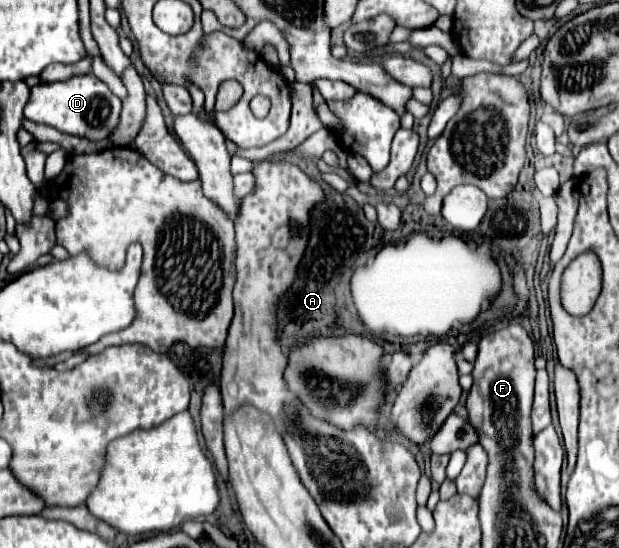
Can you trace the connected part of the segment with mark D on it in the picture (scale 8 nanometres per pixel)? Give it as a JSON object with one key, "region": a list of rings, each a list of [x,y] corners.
{"region":[[[75,75],[67,81],[39,83],[31,87],[31,97],[23,113],[29,121],[51,125],[63,133],[79,135],[89,141],[105,141],[119,125],[121,99],[113,95],[109,87],[95,75]]]}

